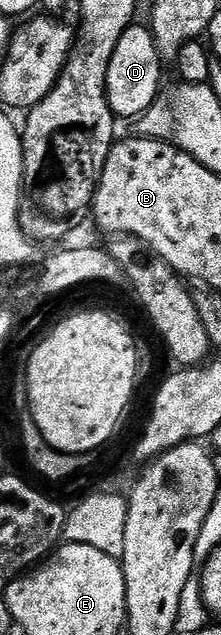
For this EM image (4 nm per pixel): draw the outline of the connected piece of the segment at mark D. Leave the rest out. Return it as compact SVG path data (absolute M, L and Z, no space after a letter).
M140 23L130 25L113 52L107 73L107 93L109 106L114 118L141 117L157 101L161 89L161 64L163 58L152 32Z

